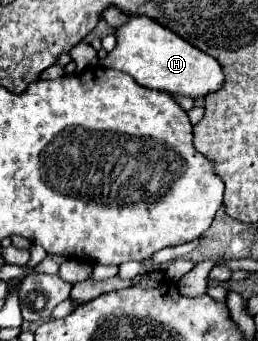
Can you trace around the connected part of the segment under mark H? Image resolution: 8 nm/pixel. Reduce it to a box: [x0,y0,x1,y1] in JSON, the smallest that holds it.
[101,16,225,100]

